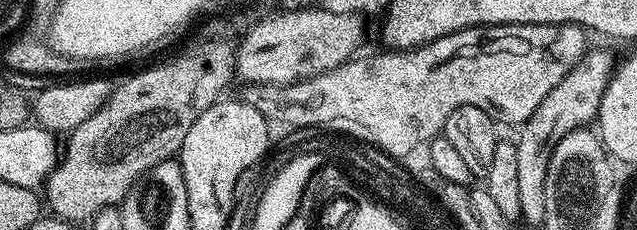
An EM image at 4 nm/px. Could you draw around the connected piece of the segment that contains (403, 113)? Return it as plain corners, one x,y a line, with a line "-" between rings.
492,24
481,28
463,28
460,32
442,36
434,40
433,43
423,44
419,48
382,50
383,52
369,57
368,60
352,58
346,64
330,68
328,72
311,76
308,80
297,80
294,84
286,86
247,86
242,89
244,92
241,93
241,96
244,101
254,104
264,114
277,112
276,114
280,114
280,117
284,117
286,120
294,120
300,123
311,123
313,120
331,121
332,118
335,118
338,122
359,120
359,124
367,124
367,128
371,128
371,136
375,136
374,147
379,152
391,158
392,156
407,156
414,148
421,147
423,143
424,147
440,135
449,114
453,114
453,110
457,110
457,106
477,106
481,110
485,110
490,116
495,117
500,125
523,125
533,114
533,110
537,110
537,106
541,106
541,102
545,102
545,94
549,94
549,90
553,90
553,86
557,86
557,82
561,82
561,78
565,78
565,74
569,74
569,70
573,70
577,61
589,51
586,35
588,36
588,33
578,24

